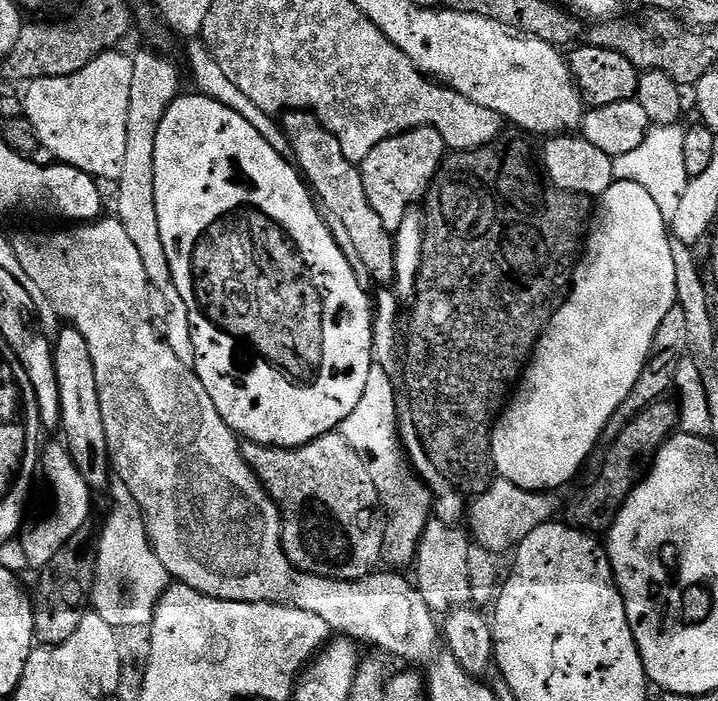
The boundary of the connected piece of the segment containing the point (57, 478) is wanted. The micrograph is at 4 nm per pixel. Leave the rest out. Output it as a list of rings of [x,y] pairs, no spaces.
[[[57,442],[43,449],[42,452],[42,476],[48,479],[52,487],[52,496],[56,499],[56,505],[52,513],[45,520],[40,520],[24,536],[24,560],[33,570],[45,568],[52,560],[61,555],[60,552],[68,544],[68,539],[83,526],[88,520],[88,511],[92,508],[92,496],[87,482],[78,474],[78,466],[70,458],[67,447]]]

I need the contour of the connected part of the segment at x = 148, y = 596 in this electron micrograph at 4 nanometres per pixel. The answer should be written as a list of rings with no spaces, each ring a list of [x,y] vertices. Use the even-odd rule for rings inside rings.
[[[116,478],[111,481],[111,492],[112,513],[100,532],[100,549],[94,555],[90,608],[114,629],[147,629],[151,625],[160,595],[169,586],[170,577],[166,566],[158,562],[158,554],[148,537],[148,524],[130,490]]]

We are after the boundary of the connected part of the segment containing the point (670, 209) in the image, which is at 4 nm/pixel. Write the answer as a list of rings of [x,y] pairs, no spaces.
[[[671,124],[670,126],[649,127],[648,136],[642,145],[629,153],[613,159],[615,181],[630,181],[642,186],[651,198],[656,201],[658,210],[665,222],[670,222],[677,213],[681,199],[686,191],[689,176],[684,164],[685,127]]]

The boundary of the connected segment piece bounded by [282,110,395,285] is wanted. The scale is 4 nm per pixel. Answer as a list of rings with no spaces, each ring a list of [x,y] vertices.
[[[289,111],[283,117],[282,127],[290,134],[292,149],[296,155],[294,161],[296,166],[327,213],[339,217],[347,227],[355,250],[366,266],[366,270],[369,271],[371,279],[376,284],[391,285],[395,278],[394,236],[384,225],[381,209],[370,202],[359,167],[352,164],[350,158],[346,158],[346,154],[342,154],[342,146],[338,146],[338,138],[334,138],[330,130],[322,127],[320,121],[311,112]]]

